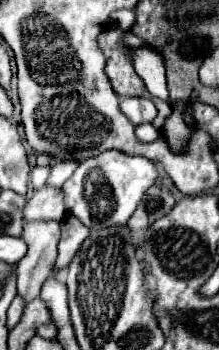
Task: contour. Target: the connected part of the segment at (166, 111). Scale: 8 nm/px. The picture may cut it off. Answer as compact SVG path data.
M153 98L153 102L155 102L155 106L157 106L157 118L153 120L153 126L155 128L163 128L163 124L165 124L165 120L171 116L171 106L167 104L167 102L163 102L163 100L159 100L159 98Z

